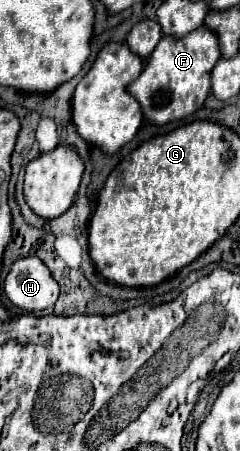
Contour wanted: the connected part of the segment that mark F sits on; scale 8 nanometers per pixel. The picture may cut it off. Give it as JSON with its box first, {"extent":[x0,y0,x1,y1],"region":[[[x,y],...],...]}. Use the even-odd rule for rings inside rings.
{"extent":[131,26,219,126],"region":[[[205,26],[189,32],[181,40],[175,40],[175,36],[163,36],[141,76],[135,80],[135,84],[131,84],[131,94],[139,100],[143,116],[153,124],[163,126],[199,110],[211,90],[211,70],[219,58],[219,40]]]}

